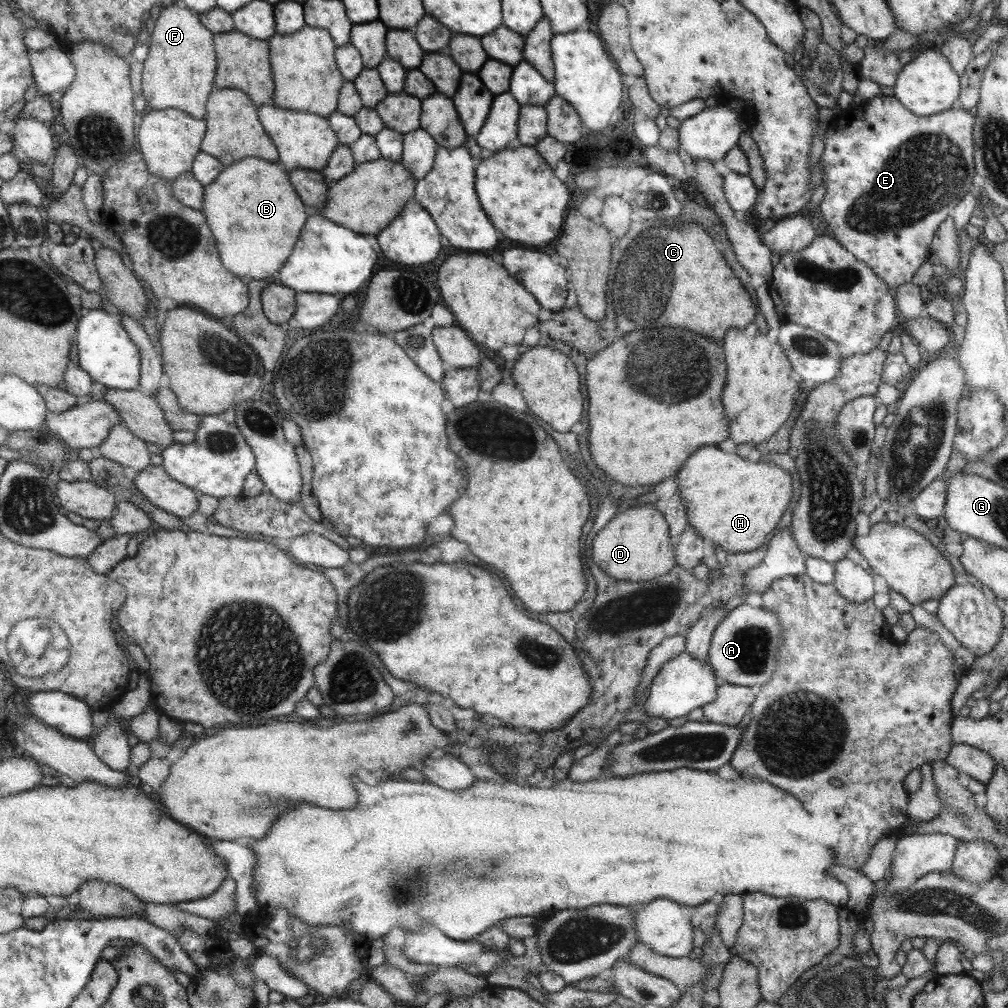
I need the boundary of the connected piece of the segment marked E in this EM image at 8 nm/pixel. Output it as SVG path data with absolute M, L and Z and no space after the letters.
M877 95L871 100L867 101L867 106L857 106L851 112L851 120L849 119L849 112L839 116L839 119L834 120L833 124L830 124L825 128L821 140L823 140L823 150L818 160L819 166L821 166L821 172L823 172L823 184L826 186L826 192L823 195L823 199L818 205L818 218L820 221L831 228L831 234L833 239L836 239L849 254L856 256L857 260L861 260L861 263L868 264L869 267L877 278L883 279L888 286L894 289L899 285L904 285L910 282L913 273L928 260L931 252L932 238L935 236L937 230L937 224L942 224L947 217L947 214L951 212L951 208L970 192L971 188L971 176L973 174L973 141L975 140L972 135L973 126L976 120L973 118L969 111L961 110L961 108L951 108L945 110L941 114L933 114L929 117L921 117L920 115L913 115L898 99L894 96Z

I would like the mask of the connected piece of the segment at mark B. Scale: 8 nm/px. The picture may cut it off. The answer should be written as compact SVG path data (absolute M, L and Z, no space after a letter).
M245 157L224 167L219 176L217 182L204 187L201 212L207 216L209 226L213 226L217 250L221 250L220 262L239 278L261 280L271 277L291 254L310 210L296 193L288 173L278 163Z

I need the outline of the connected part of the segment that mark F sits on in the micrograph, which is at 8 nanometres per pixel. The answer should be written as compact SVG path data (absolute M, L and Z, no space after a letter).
M180 4L163 7L159 17L150 22L150 37L148 44L147 58L142 62L141 88L142 95L145 96L147 109L166 110L175 109L191 114L192 118L203 119L205 116L205 102L211 88L215 87L216 78L216 52L215 44L211 42L212 32L200 24L197 14L189 11Z

